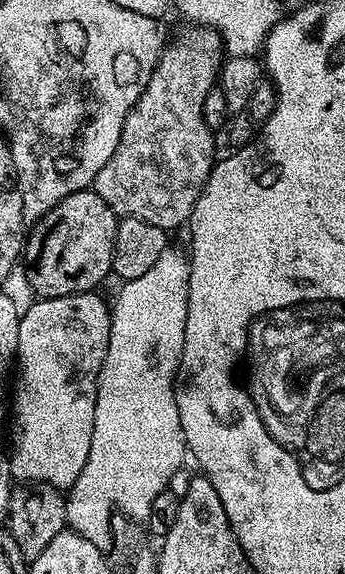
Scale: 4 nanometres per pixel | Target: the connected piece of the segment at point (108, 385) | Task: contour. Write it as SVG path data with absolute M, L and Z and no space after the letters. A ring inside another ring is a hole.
M166 245L163 254L159 256L159 261L143 273L143 277L126 279L120 284L121 292L117 295L117 300L112 300L111 314L109 317L109 344L105 354L105 363L101 367L101 372L97 374L97 400L95 401L95 429L91 433L91 453L87 453L87 461L79 473L79 477L74 481L73 486L68 488L65 500L65 522L72 530L78 531L87 541L91 541L95 546L104 548L105 542L108 544L111 539L111 524L115 512L120 513L133 521L148 520L151 513L151 505L154 504L155 497L163 493L169 486L171 475L183 466L187 459L187 444L185 434L179 421L179 409L177 408L177 392L175 390L175 380L177 378L177 366L181 363L181 354L185 344L185 330L187 329L187 305L189 304L189 260L190 256L185 255L179 248L173 245Z

